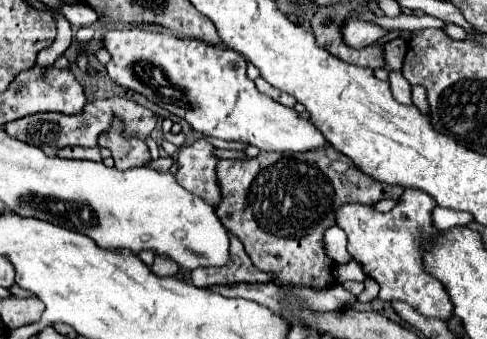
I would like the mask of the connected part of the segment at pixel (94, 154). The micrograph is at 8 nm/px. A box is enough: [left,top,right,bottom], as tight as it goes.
[59,146,101,162]

